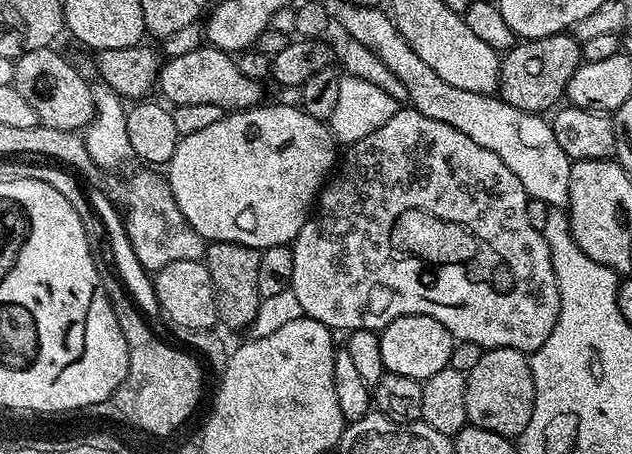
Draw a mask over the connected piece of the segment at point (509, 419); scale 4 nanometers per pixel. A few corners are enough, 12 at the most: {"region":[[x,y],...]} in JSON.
{"region":[[489,348],[466,375],[468,423],[519,438],[534,414],[529,357]]}

